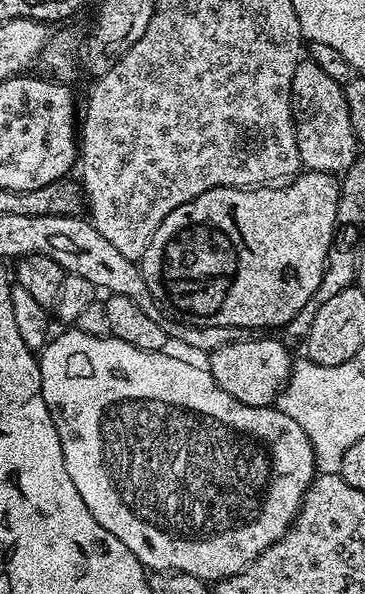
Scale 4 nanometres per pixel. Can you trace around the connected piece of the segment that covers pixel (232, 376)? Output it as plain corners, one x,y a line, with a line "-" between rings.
249,337
245,341
233,341
233,345
221,345
221,349
210,352
209,370
213,381
229,393
229,397
237,397
250,407
270,407
279,398
287,379
291,376
293,355
290,355
288,344
282,338
255,339

